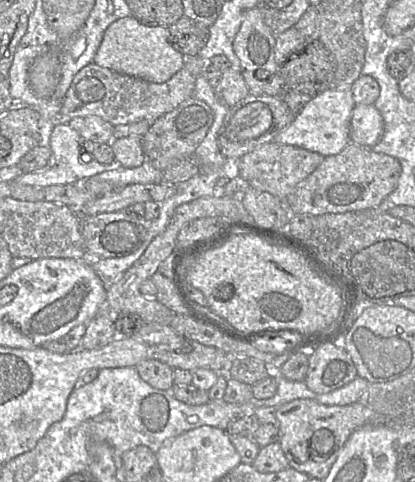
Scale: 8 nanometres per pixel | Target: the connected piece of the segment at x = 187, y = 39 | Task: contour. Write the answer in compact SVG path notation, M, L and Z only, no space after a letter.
M187 16L168 26L169 42L184 57L197 56L209 39L209 27Z

